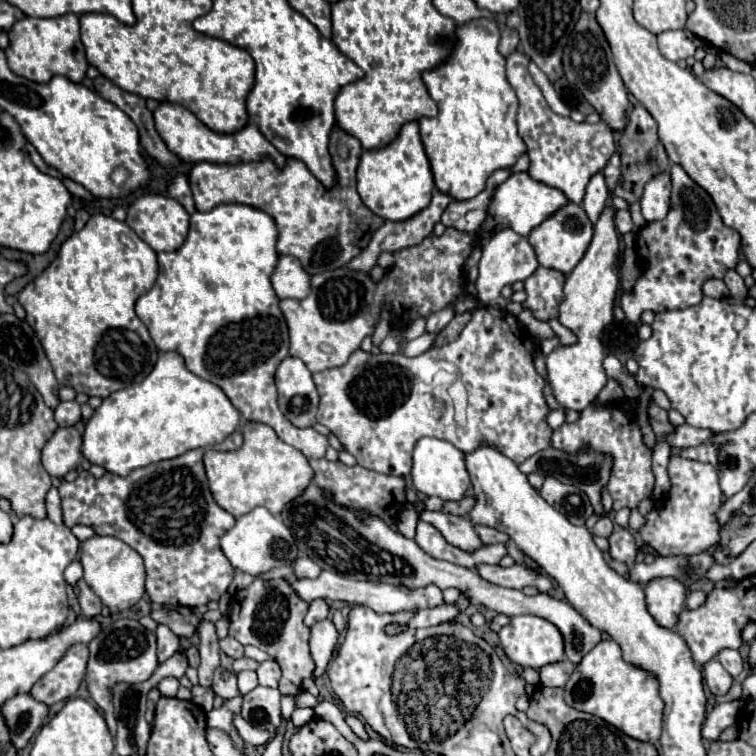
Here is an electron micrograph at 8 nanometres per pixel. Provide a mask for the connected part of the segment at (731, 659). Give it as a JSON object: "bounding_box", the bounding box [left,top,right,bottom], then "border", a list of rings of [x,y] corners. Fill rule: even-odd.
{"bounding_box":[718,650,744,678],"border":[[[722,650],[718,654],[718,660],[730,672],[732,678],[736,678],[744,670],[744,662],[742,662],[742,656],[738,650]]]}

